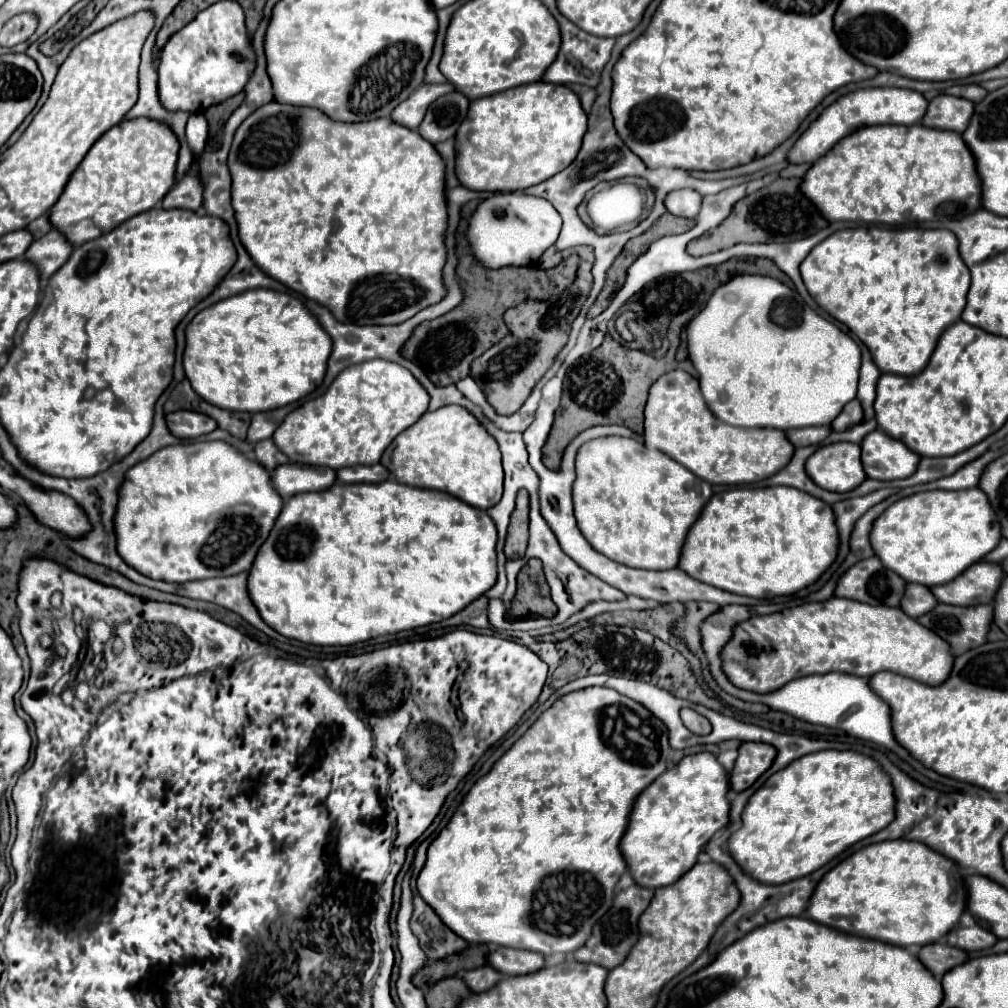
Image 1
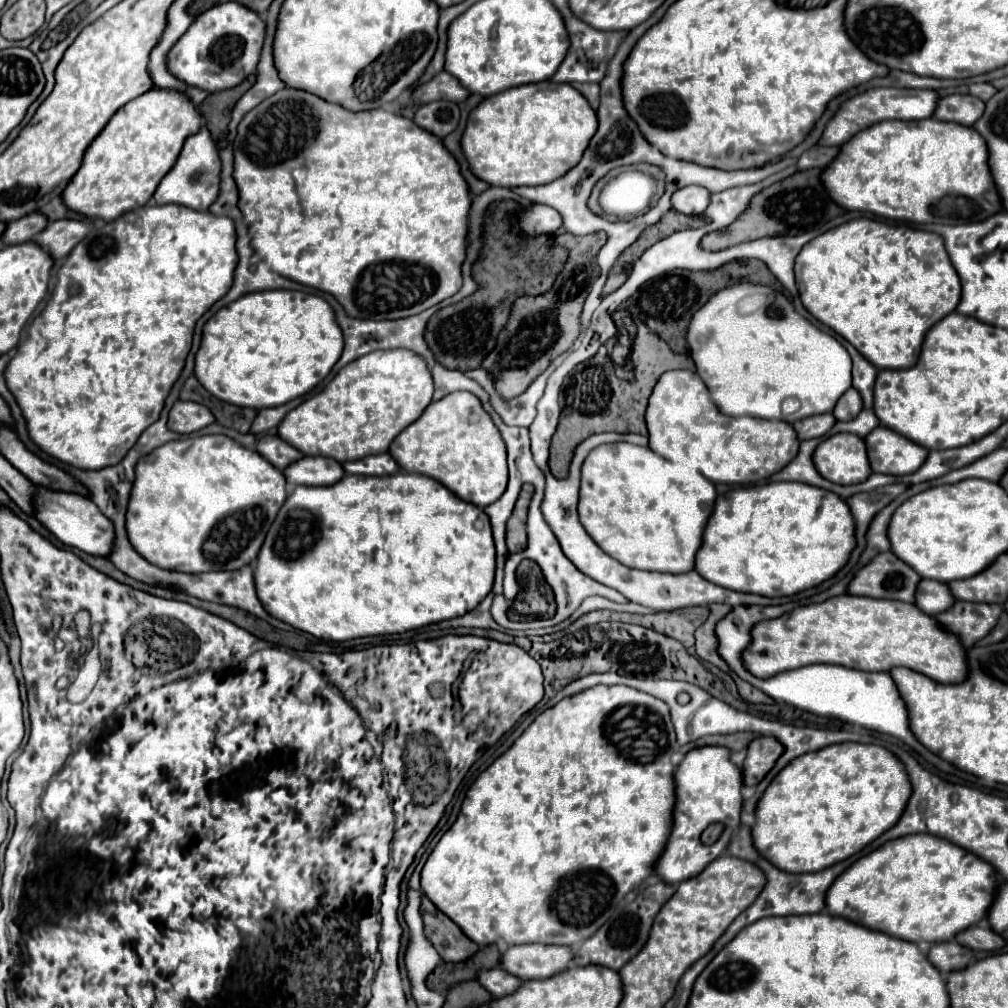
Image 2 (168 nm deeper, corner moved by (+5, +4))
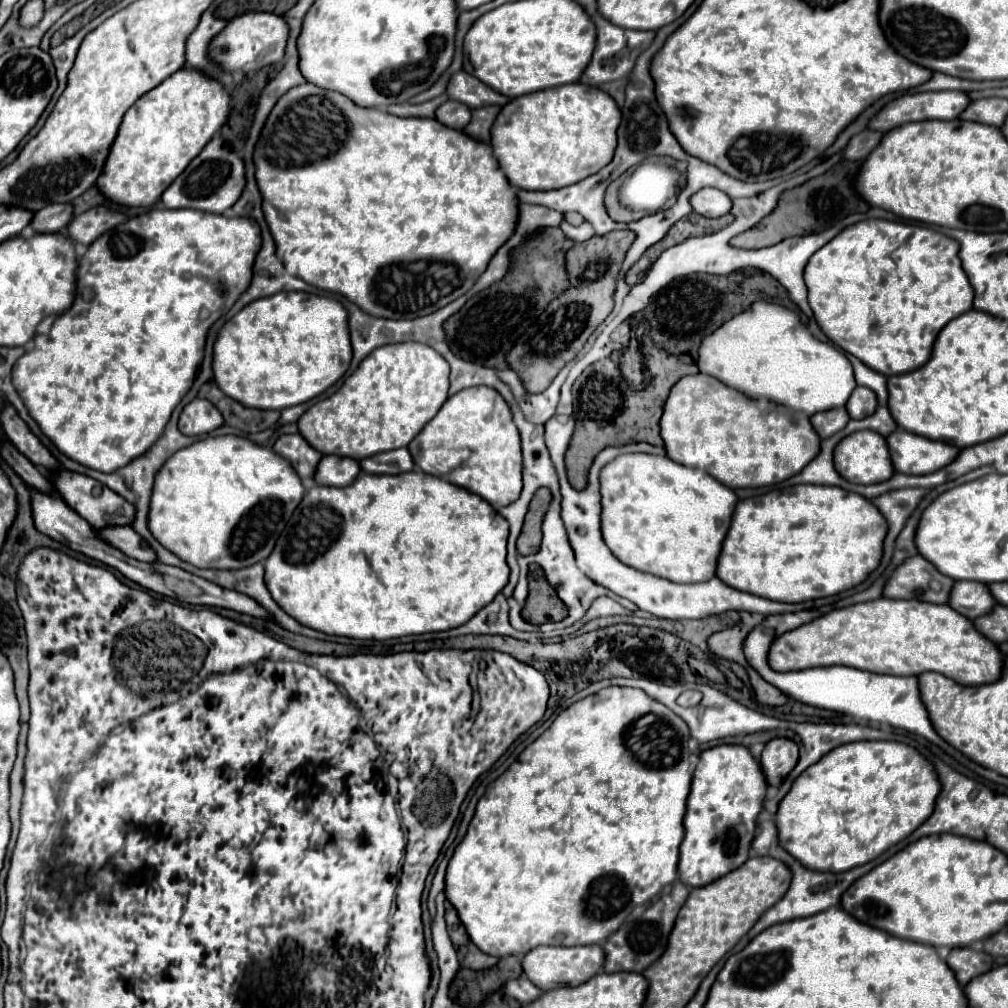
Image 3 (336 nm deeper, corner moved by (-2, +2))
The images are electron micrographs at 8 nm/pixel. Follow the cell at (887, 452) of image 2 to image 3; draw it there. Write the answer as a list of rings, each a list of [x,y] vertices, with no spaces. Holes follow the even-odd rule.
[[[895,430],[887,438],[889,454],[895,472],[905,474],[929,474],[947,466],[957,456],[959,448],[945,442],[935,442],[905,430]]]

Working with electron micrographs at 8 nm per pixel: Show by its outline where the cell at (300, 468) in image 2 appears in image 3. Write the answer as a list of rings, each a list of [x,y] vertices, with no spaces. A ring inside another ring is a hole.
[[[323,456],[315,468],[313,482],[321,486],[345,486],[351,484],[361,472],[357,460],[341,456]]]

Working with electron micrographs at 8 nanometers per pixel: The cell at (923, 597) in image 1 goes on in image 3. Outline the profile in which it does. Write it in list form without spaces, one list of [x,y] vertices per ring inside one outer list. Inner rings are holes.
[[[955,582],[947,604],[969,620],[975,620],[989,612],[995,606],[995,600],[991,598],[987,586],[981,582]]]

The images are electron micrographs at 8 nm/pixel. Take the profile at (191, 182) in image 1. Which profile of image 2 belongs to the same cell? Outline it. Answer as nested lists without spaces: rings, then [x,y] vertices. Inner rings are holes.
[[[202,126],[198,134],[190,136],[184,142],[178,162],[162,178],[162,182],[154,194],[154,200],[158,204],[180,204],[180,206],[188,206],[192,210],[208,210],[220,194],[220,170],[222,170],[222,162],[220,162],[218,150],[210,138],[208,128]]]

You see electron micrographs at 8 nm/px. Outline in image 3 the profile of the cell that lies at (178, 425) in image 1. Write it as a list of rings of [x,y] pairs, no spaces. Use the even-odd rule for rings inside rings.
[[[199,398],[189,402],[179,416],[179,428],[187,436],[213,432],[221,424],[223,424],[223,416],[219,414],[219,410],[209,400],[199,400]]]

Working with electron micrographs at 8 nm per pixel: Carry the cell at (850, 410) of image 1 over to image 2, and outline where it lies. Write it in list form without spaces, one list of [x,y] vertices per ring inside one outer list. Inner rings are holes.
[[[850,388],[842,394],[842,398],[838,400],[832,414],[836,416],[836,420],[852,420],[858,416],[860,410],[862,410],[862,398],[860,398],[858,390]]]

